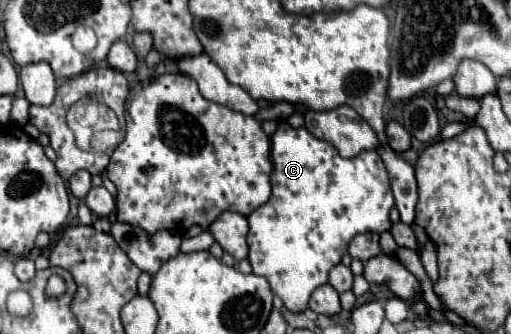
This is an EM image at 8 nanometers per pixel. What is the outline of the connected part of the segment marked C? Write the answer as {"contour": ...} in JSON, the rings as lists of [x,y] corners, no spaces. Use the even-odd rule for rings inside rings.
{"contour":[[[281,122],[275,130],[275,134],[271,136],[271,162],[273,162],[273,172],[271,172],[271,186],[273,186],[273,192],[271,192],[271,198],[259,206],[257,210],[253,210],[249,216],[247,216],[247,222],[249,222],[249,234],[247,234],[247,244],[249,244],[249,262],[251,262],[251,268],[253,268],[253,274],[257,276],[263,276],[269,280],[271,284],[271,290],[275,296],[279,296],[285,304],[287,310],[291,312],[303,312],[309,308],[309,298],[313,294],[313,290],[317,286],[323,286],[329,282],[329,270],[333,266],[337,266],[341,262],[341,256],[347,252],[347,246],[351,242],[353,236],[357,234],[363,234],[363,232],[387,232],[391,228],[391,222],[389,222],[389,210],[395,206],[393,202],[393,194],[391,194],[391,188],[389,188],[389,178],[387,178],[387,170],[385,170],[385,164],[383,160],[379,158],[379,154],[375,150],[369,150],[369,152],[361,152],[357,154],[355,158],[341,158],[337,154],[337,150],[333,148],[333,144],[325,142],[325,140],[319,140],[315,138],[307,128],[291,128],[287,122]]]}

